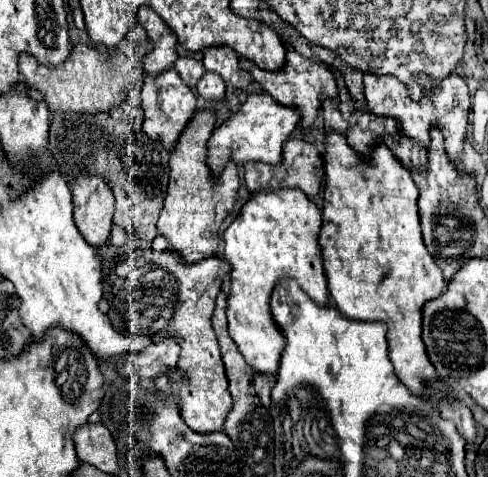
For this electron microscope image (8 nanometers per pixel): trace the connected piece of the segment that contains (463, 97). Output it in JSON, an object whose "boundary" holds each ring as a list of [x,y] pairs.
{"boundary":[[[450,73],[438,87],[430,89],[428,95],[424,95],[420,101],[412,101],[408,95],[408,89],[390,75],[384,77],[372,77],[366,75],[366,85],[364,85],[364,95],[368,101],[368,109],[380,117],[380,119],[394,119],[400,123],[404,135],[412,137],[420,145],[428,147],[430,145],[430,129],[438,127],[444,135],[446,141],[446,153],[450,161],[460,169],[460,159],[464,153],[464,141],[468,133],[468,113],[470,113],[470,93],[462,77],[456,73]]]}

